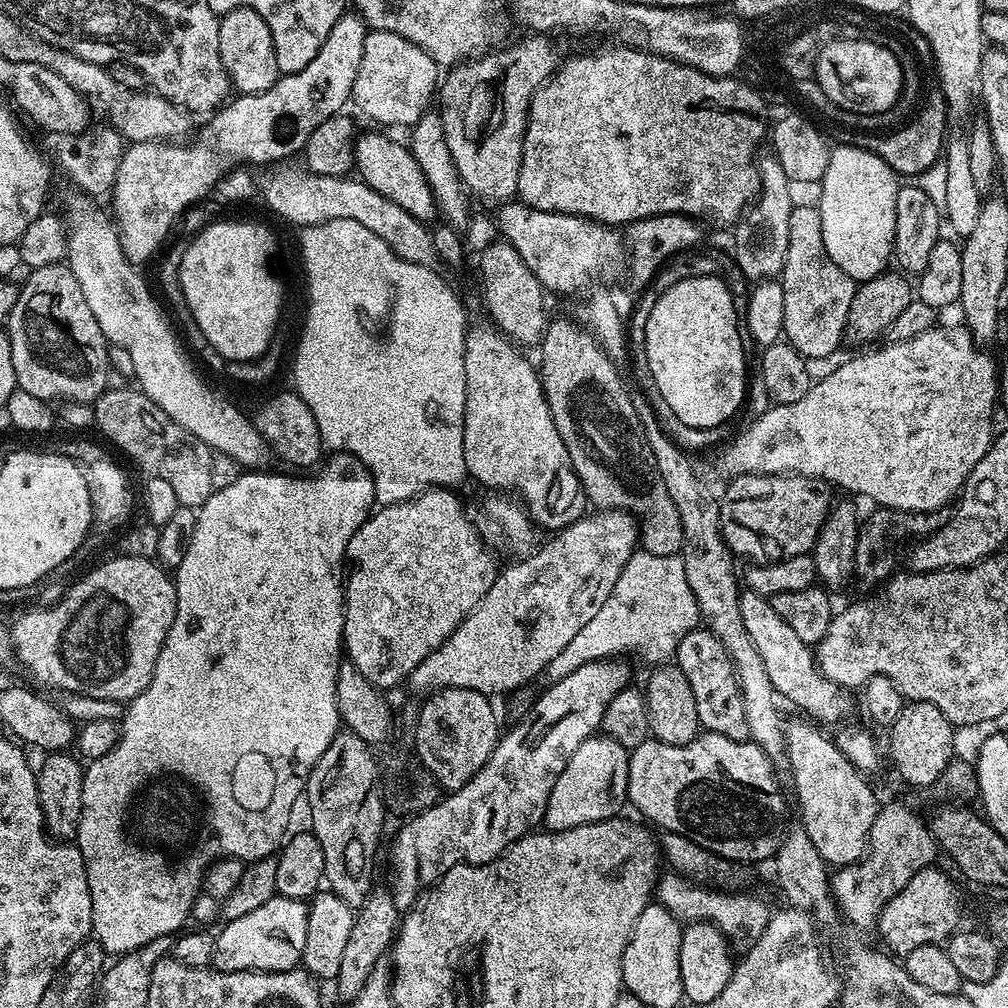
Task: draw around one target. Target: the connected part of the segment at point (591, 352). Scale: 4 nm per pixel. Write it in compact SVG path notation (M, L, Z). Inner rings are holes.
M554 319L547 325L544 331L543 339L538 344L540 350L540 364L538 360L538 375L540 384L544 388L544 396L548 400L548 409L554 418L554 426L558 426L558 434L562 434L562 442L566 446L566 454L570 454L570 462L574 466L574 470L578 474L581 486L584 487L584 495L589 505L593 504L593 509L607 510L610 513L627 513L631 514L638 521L638 544L641 549L650 554L662 554L663 556L677 555L683 549L684 535L682 534L682 518L678 518L678 510L674 506L674 502L670 498L670 494L662 486L656 486L652 492L652 480L654 484L654 465L652 462L652 451L648 445L648 439L644 433L642 422L638 418L638 414L634 410L634 402L632 401L633 393L628 392L624 386L623 380L620 378L617 361L612 360L604 352L604 347L596 339L595 335L587 327L575 324L572 320L556 320Z

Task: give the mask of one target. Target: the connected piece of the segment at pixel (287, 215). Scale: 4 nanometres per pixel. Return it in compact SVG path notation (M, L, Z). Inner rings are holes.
M277 163L267 167L258 180L260 196L267 206L280 217L298 224L300 228L326 221L346 220L361 223L373 231L403 261L427 268L439 267L437 251L434 250L431 229L421 220L408 214L392 199L383 198L370 185L358 178L319 176L306 168L294 168L291 164Z

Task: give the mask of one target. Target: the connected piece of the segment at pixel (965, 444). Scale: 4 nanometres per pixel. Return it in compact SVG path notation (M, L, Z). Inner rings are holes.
M934 326L929 332L918 334L906 342L897 344L885 343L884 348L877 352L864 350L861 356L840 364L829 376L819 377L818 382L813 383L812 389L798 402L789 404L772 404L768 409L741 434L727 445L724 452L724 468L729 472L729 477L742 475L778 475L795 474L797 476L810 476L829 485L837 484L845 488L853 497L865 496L873 500L872 504L881 508L893 508L900 511L935 512L942 509L948 499L951 501L963 489L968 475L978 466L978 462L986 454L994 439L992 432L992 411L998 408L998 385L997 385L997 361L981 350L976 341L973 340L967 328L940 328Z

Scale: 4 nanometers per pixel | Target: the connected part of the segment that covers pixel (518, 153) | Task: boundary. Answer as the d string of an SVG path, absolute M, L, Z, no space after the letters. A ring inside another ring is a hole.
M528 34L525 40L509 43L507 46L501 46L493 51L485 52L483 56L475 57L471 60L465 60L462 64L457 64L447 73L448 76L443 77L442 83L438 88L438 111L442 118L442 126L446 134L446 146L450 146L450 158L454 158L454 166L460 175L460 181L464 183L464 187L469 193L481 196L484 200L489 200L492 206L499 206L505 202L511 201L517 195L516 187L518 186L518 174L522 166L522 150L524 149L524 131L528 125L528 107L532 105L532 99L536 91L555 74L557 68L562 63L562 55L556 49L555 39L549 38L544 34Z

